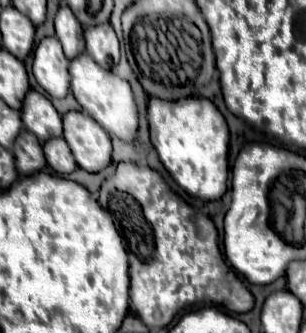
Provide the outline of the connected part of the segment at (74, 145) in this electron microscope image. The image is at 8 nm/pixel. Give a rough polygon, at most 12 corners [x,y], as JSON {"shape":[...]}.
{"shape":[[82,112],[64,116],[76,164],[98,174],[112,162],[110,136]]}

